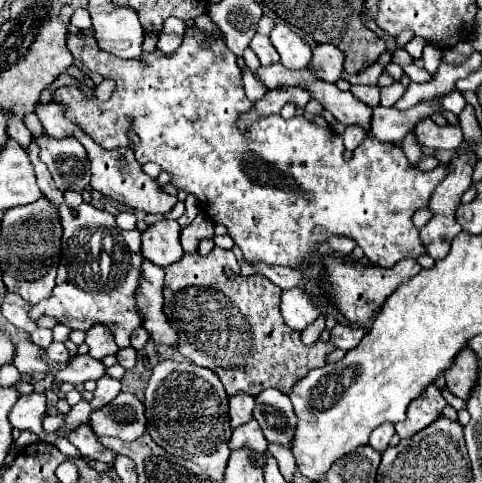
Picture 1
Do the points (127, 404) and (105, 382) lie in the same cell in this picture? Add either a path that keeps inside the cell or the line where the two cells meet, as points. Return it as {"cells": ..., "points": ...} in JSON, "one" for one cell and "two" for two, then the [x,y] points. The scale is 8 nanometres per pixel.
{"cells":"two","points":[[94,410],[101,409],[101,407],[104,407],[107,403],[113,402],[113,399],[116,399],[117,395],[119,395],[120,392],[122,392]]}

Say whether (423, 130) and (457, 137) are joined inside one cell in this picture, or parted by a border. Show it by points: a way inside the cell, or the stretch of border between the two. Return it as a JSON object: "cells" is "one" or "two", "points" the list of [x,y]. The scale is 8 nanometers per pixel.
{"cells":"one","points":[[438,141]]}

